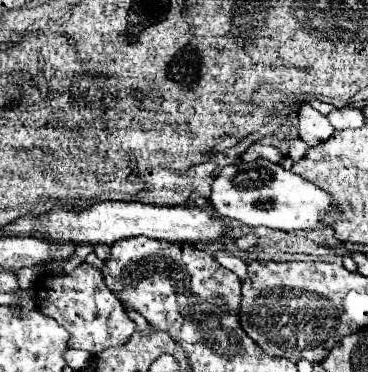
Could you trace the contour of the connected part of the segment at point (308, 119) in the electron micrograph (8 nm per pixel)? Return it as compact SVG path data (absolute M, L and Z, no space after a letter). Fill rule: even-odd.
M305 103L299 109L299 135L309 145L315 147L323 141L327 141L333 135L333 125L325 115L321 115L317 109L313 109L309 103Z

